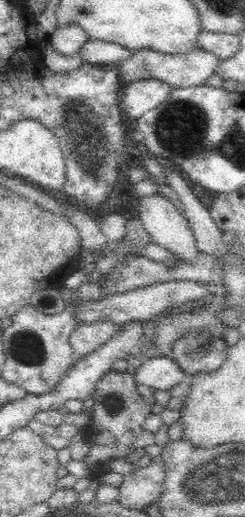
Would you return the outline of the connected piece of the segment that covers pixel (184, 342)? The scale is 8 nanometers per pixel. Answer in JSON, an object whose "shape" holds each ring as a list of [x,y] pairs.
{"shape":[[[187,334],[174,343],[172,360],[187,377],[215,371],[222,366],[228,352],[225,341],[203,334]]]}

